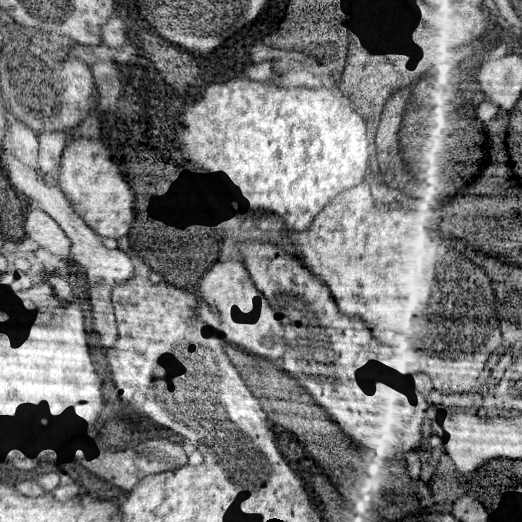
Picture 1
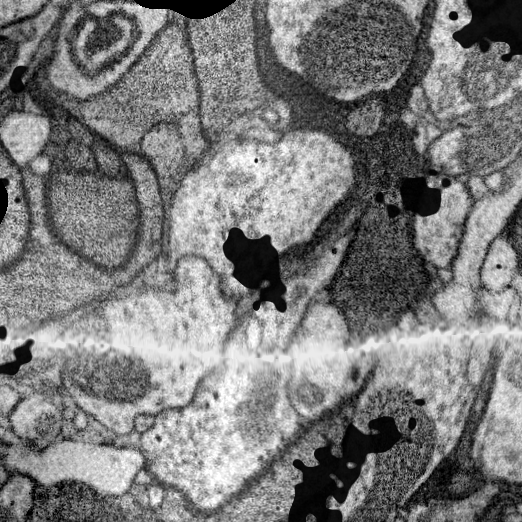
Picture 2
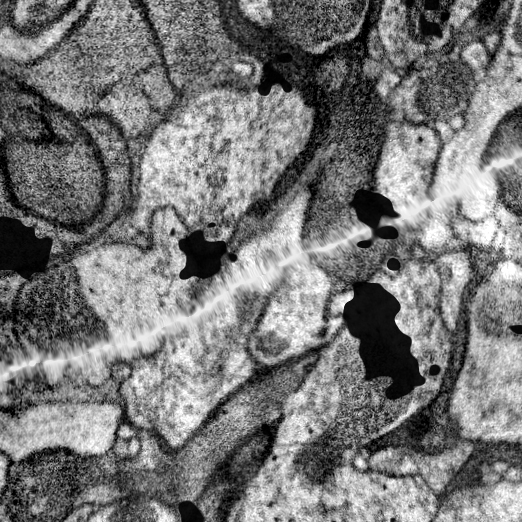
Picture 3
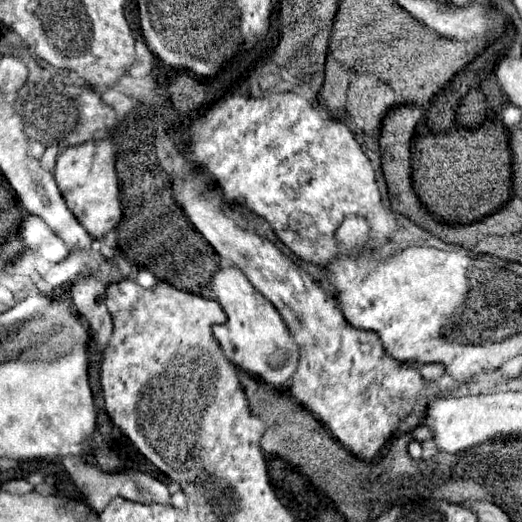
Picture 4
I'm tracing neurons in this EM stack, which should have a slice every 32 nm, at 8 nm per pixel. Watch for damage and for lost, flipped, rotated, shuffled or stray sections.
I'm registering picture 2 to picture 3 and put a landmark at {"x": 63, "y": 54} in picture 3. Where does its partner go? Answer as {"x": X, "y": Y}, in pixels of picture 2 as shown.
{"x": 118, "y": 92}

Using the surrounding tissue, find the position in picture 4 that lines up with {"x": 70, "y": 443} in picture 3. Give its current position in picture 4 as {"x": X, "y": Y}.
{"x": 488, "y": 434}

